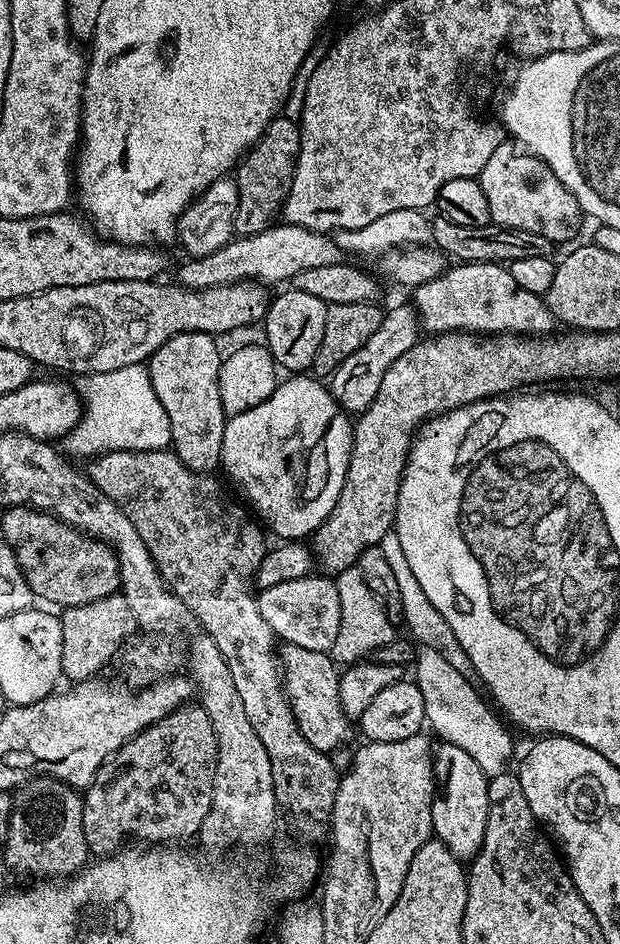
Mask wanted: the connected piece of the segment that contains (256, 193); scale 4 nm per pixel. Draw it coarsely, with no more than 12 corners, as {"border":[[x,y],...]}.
{"border":[[281,114],[234,169],[234,229],[273,223],[294,178],[300,125]]}

